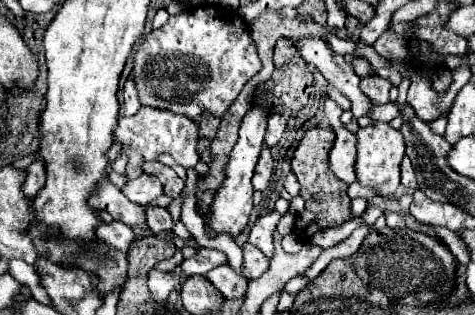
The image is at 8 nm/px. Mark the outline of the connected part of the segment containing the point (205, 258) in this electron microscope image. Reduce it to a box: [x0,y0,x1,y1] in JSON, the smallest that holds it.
[182,250,228,276]

